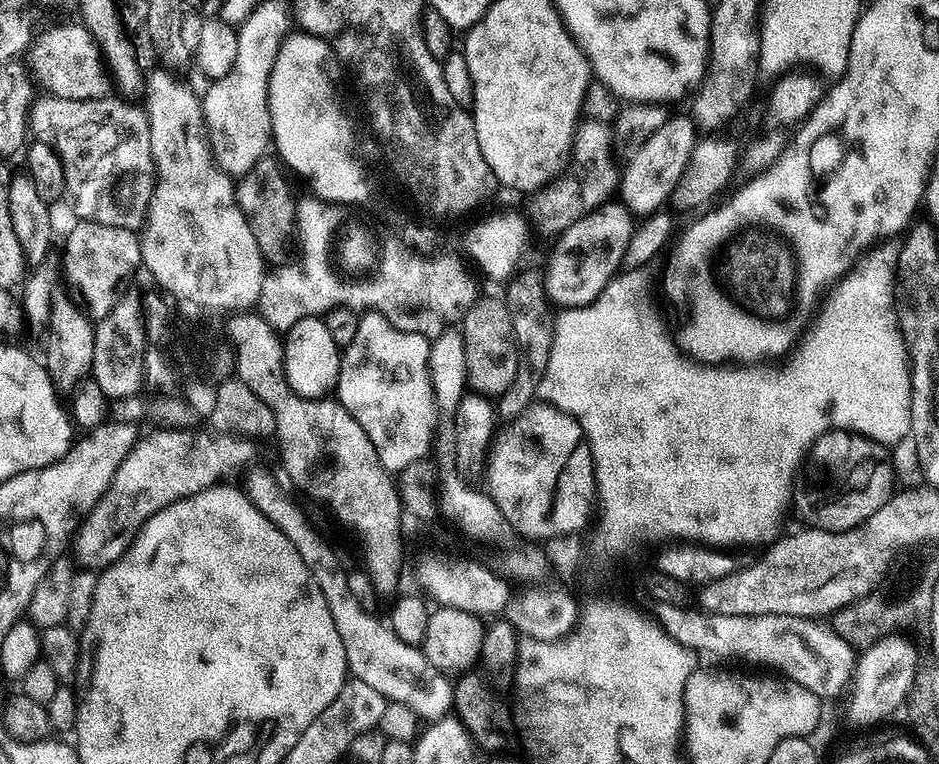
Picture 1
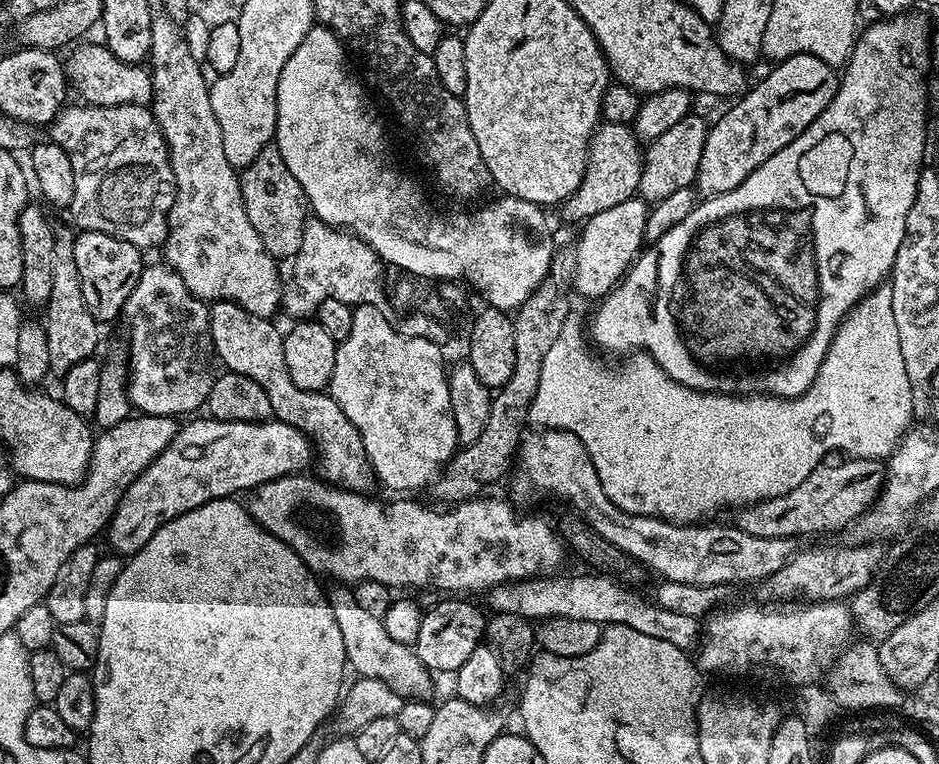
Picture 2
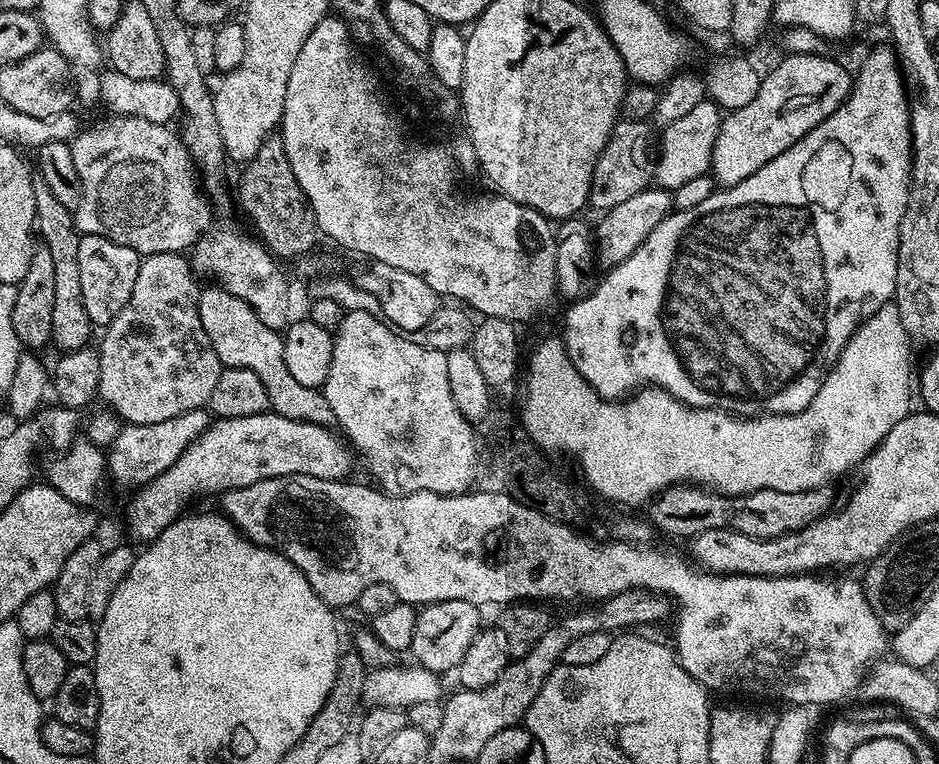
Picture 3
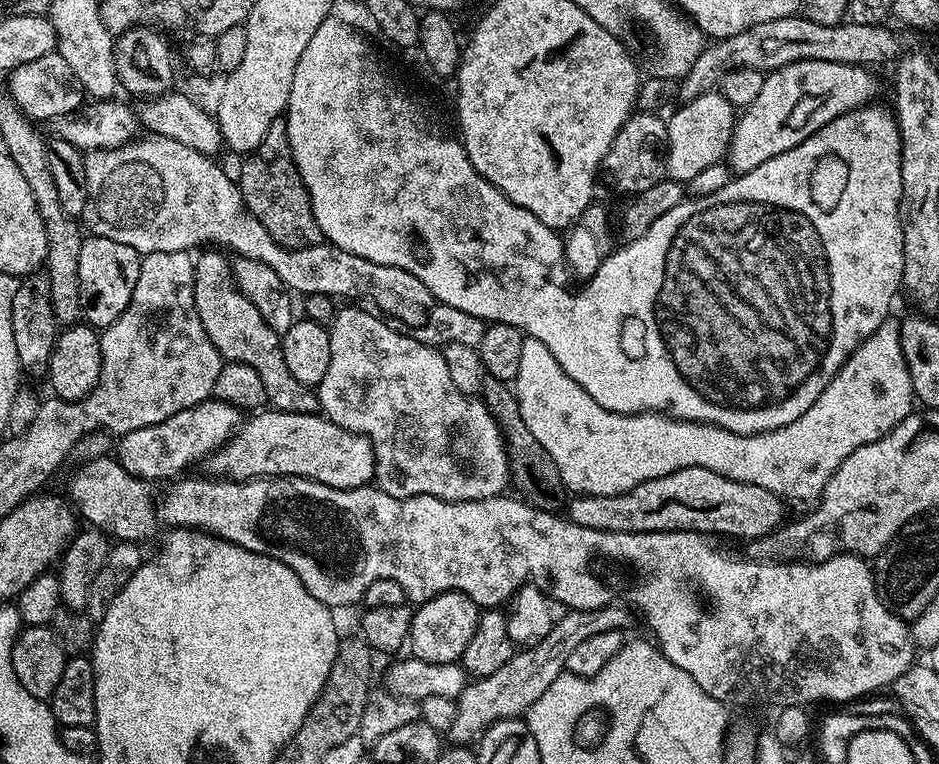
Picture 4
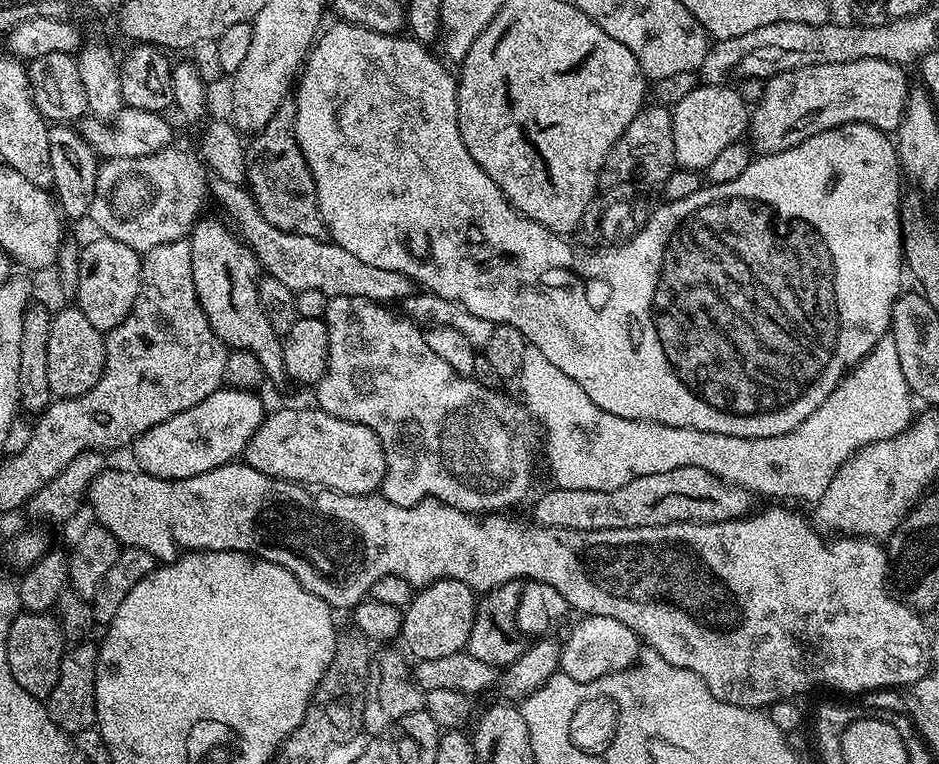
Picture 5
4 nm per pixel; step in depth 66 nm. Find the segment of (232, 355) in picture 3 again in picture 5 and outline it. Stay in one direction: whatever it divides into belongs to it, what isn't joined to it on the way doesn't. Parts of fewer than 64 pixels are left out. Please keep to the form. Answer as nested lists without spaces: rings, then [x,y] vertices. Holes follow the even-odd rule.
[[[201,218],[190,233],[190,270],[194,270],[198,302],[214,334],[225,346],[232,350],[245,348],[262,362],[262,370],[269,381],[283,381],[284,341],[274,330],[260,301],[257,277],[261,275],[261,266],[248,243],[241,240],[233,229],[231,232],[227,228],[229,225],[221,220]]]

